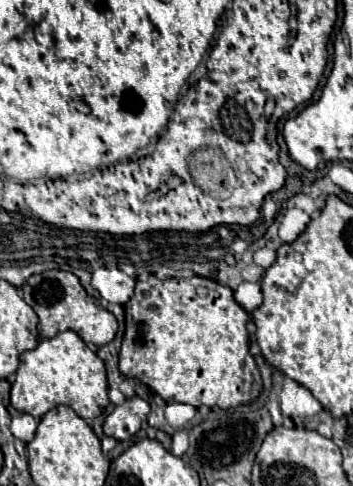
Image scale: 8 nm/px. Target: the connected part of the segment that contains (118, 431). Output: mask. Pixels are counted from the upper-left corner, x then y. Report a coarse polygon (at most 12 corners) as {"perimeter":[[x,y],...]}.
{"perimeter":[[131,397],[105,417],[103,433],[129,439],[147,419],[149,403]]}

